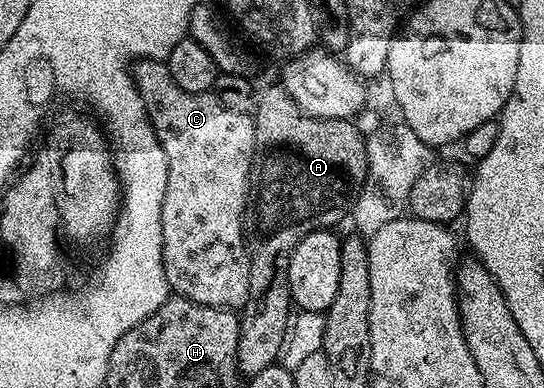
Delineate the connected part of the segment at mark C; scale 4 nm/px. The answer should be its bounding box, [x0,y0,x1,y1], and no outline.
[131,57,255,310]

